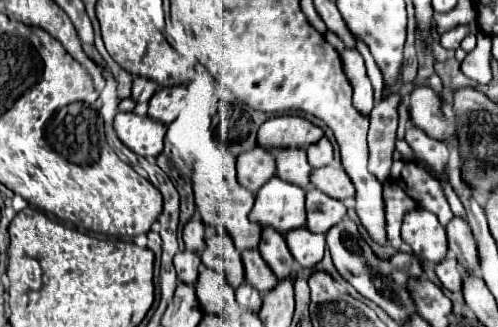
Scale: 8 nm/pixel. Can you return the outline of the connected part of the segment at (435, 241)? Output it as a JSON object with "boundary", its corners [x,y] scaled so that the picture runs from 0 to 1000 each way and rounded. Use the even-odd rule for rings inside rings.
{"boundary":[[[831,639],[815,651],[807,682],[807,731],[847,798],[884,804],[896,786],[896,706],[884,688],[880,664],[871,664],[863,645]]]}

